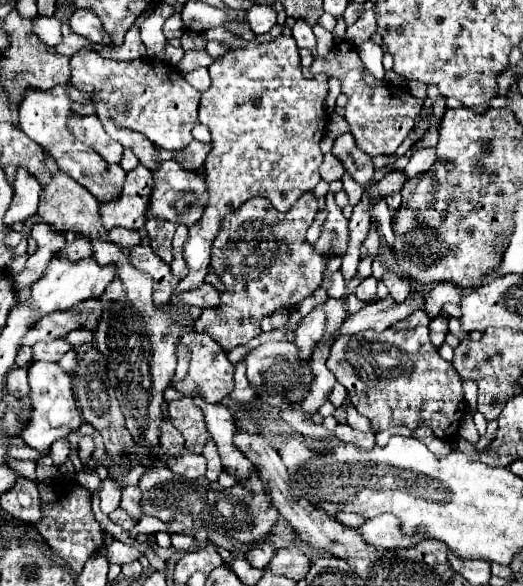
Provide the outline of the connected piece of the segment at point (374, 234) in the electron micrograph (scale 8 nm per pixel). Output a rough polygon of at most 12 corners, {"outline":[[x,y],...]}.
{"outline":[[371,225],[361,253],[377,255],[379,231]]}

